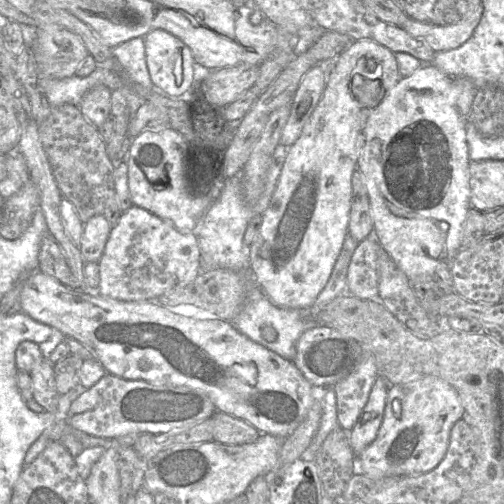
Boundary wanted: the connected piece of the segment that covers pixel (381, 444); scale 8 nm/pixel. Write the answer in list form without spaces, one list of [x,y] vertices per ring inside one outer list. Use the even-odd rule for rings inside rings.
[[[424,376],[388,389],[383,421],[376,439],[356,456],[356,473],[370,478],[407,476],[433,470],[444,458],[453,425],[463,418],[463,406],[455,389],[435,376]]]

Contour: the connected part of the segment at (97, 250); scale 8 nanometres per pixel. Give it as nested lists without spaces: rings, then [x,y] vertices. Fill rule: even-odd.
[[[95,215],[83,224],[80,252],[84,263],[99,262],[110,230],[111,226],[101,215]]]

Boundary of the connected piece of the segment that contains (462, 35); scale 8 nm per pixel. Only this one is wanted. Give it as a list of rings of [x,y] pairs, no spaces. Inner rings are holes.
[[[479,3],[472,14],[450,25],[434,25],[408,18],[402,28],[411,36],[424,41],[435,53],[458,48],[473,34],[483,13]]]

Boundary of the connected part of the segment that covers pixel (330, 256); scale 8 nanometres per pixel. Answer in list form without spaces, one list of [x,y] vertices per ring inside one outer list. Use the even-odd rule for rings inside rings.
[[[370,40],[353,41],[330,63],[322,98],[305,124],[299,139],[288,148],[276,189],[268,208],[262,214],[262,223],[256,238],[249,247],[250,272],[256,283],[277,306],[296,309],[309,309],[313,306],[330,278],[348,234],[352,175],[357,169],[359,151],[363,146],[361,134],[367,120],[362,111],[373,110],[361,104],[353,95],[351,81],[353,86],[360,86],[365,80],[378,80],[381,87],[389,92],[401,78],[395,54]],[[361,58],[374,60],[380,66],[375,68],[378,71],[365,71],[365,75],[353,77],[353,70]]]

